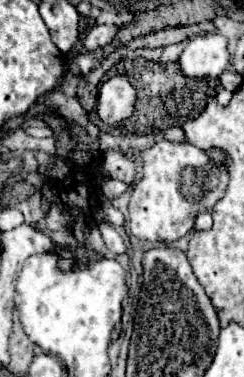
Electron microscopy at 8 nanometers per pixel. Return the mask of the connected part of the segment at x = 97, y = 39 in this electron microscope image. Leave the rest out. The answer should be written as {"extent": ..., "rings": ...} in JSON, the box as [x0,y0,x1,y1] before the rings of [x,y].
{"extent":[83,26,117,50],"rings":[[[93,26],[85,40],[83,40],[83,46],[87,50],[95,50],[95,48],[103,48],[105,44],[109,44],[113,38],[115,38],[115,32],[117,28],[115,26]]]}

